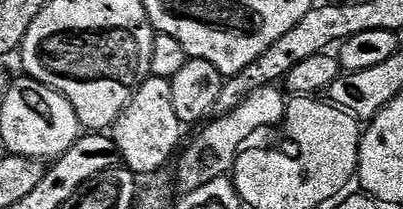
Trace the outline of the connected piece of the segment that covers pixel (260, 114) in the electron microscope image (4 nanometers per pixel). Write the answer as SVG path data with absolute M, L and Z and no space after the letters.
M267 85L259 91L254 91L254 95L246 98L246 103L238 103L234 111L221 113L215 119L209 120L199 130L201 133L189 145L187 142L183 146L179 154L180 162L178 162L179 157L175 162L175 165L177 164L176 181L181 185L181 190L184 193L193 193L195 189L206 187L206 183L214 179L228 177L233 172L236 156L245 137L253 135L259 128L269 128L270 120L283 122L288 110L288 102L289 98L280 85Z

